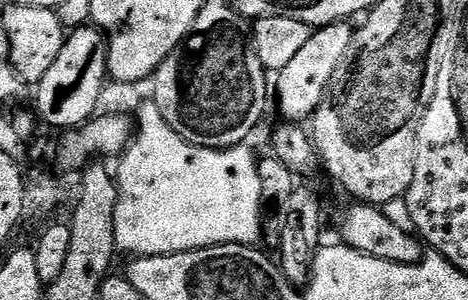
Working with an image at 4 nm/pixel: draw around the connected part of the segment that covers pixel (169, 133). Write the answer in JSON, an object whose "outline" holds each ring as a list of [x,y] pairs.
{"outline":[[[144,103],[135,112],[135,132],[130,145],[120,157],[121,165],[115,168],[115,179],[119,185],[118,205],[115,206],[114,234],[116,247],[123,253],[130,252],[130,257],[139,256],[166,256],[176,252],[190,252],[200,248],[210,248],[216,244],[248,244],[250,246],[258,243],[261,236],[261,180],[258,168],[258,157],[253,157],[249,146],[238,146],[235,148],[200,148],[191,142],[187,142],[163,118],[163,114],[154,103]]]}

